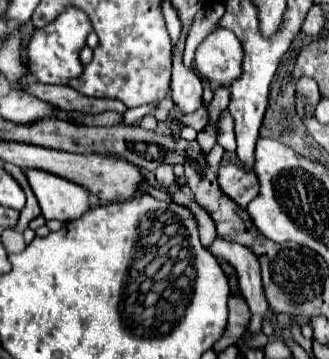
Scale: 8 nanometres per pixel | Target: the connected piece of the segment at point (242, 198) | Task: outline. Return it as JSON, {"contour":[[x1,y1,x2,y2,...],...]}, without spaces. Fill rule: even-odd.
{"contour":[[223,165,219,167,219,173,217,173,217,179,219,179,219,185,221,189,235,201,239,203,241,207,247,207,247,203,257,197,257,191,259,191,259,181,257,181,257,175,255,171,247,171,239,165]]}

